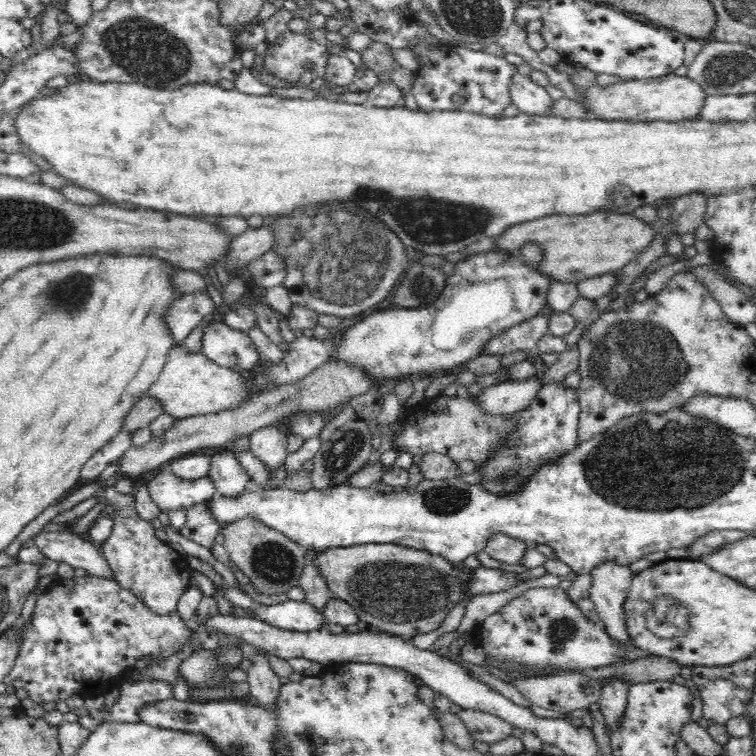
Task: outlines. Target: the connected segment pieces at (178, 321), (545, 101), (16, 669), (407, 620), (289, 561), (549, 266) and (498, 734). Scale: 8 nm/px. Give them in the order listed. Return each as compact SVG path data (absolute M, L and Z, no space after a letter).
M186 294L168 308L168 331L174 337L176 345L183 345L198 324L208 315L213 314L215 304L212 298L204 294Z
M518 72L512 76L510 84L511 102L516 104L519 112L536 116L550 115L549 108L554 100L548 92L536 82L532 82L530 76L522 76Z
M86 575L83 577L72 577L69 579L58 578L53 582L53 585L41 596L38 597L35 609L33 610L31 621L26 624L23 622L16 623L21 625L21 641L18 649L18 656L14 666L10 669L10 672L4 677L4 684L6 686L14 686L14 688L24 688L27 690L28 697L37 704L42 702L57 702L59 700L68 700L71 696L79 696L83 699L92 696L103 696L106 692L110 692L116 686L120 686L122 680L122 674L128 670L128 668L134 668L138 664L140 658L146 656L161 655L161 658L170 658L174 656L176 652L180 652L192 638L193 626L190 626L180 616L174 616L171 613L167 615L156 615L150 607L146 607L142 603L142 599L136 597L132 591L122 588L116 580L111 578L100 578L99 576Z
M368 543L346 548L329 548L316 551L315 555L314 565L324 577L332 596L348 602L359 619L364 620L373 631L384 631L390 635L408 635L410 638L432 632L442 624L448 612L468 595L465 586L470 572L464 567L454 567L442 556L428 551L394 543Z
M244 517L226 524L221 533L225 538L223 546L230 555L232 563L242 570L256 592L282 594L299 585L299 578L307 564L306 547L301 547L284 533L252 517Z
M600 210L592 216L546 216L524 224L514 224L497 238L495 249L519 258L522 244L537 244L543 252L543 259L534 267L550 280L577 285L582 280L622 270L647 249L656 233L633 213Z
M462 709L457 715L460 720L463 720L465 727L475 741L488 742L491 745L512 736L513 724L502 720L495 714Z

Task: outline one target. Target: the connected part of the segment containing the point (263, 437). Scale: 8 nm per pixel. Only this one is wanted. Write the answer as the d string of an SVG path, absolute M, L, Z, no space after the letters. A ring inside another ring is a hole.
M280 425L273 427L265 427L258 431L252 432L249 435L250 450L269 468L269 470L276 470L280 468L282 464L285 464L285 460L289 455L286 444L288 444L288 431Z

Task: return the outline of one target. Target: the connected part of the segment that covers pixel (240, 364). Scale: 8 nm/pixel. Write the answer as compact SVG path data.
M212 321L202 337L201 352L219 366L250 374L262 362L248 333L229 328L223 321Z

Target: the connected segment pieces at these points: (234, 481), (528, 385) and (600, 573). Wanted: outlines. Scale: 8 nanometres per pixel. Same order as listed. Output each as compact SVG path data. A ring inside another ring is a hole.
M230 446L223 452L210 456L208 478L212 479L216 494L223 494L224 496L244 494L246 484L250 480L248 473L233 455Z
M536 375L526 380L505 380L483 389L477 396L477 403L488 415L514 416L530 406L541 386Z
M604 562L591 570L589 599L595 604L604 630L618 643L632 643L625 627L623 604L635 573L630 567Z

